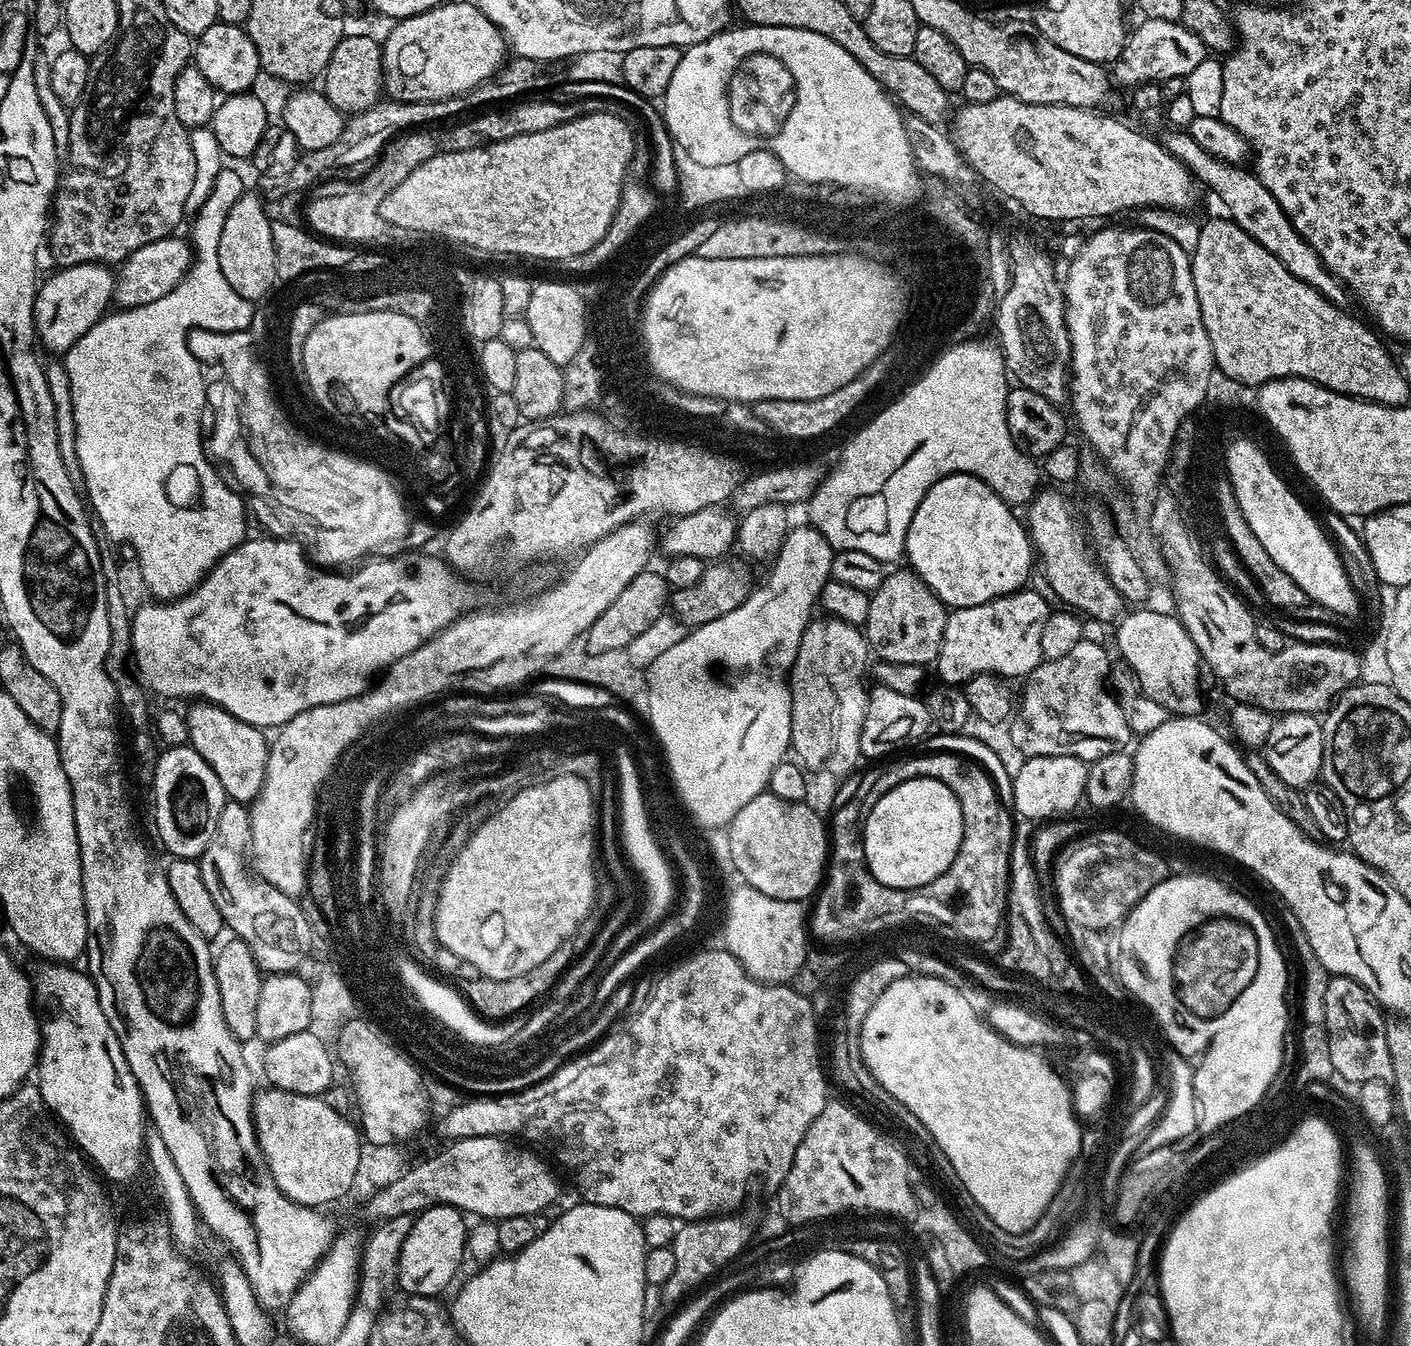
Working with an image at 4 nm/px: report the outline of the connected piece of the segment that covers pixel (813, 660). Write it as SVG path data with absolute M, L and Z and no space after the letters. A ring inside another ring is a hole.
M813 619L808 625L792 664L791 751L809 773L841 778L847 772L854 771L856 763L862 760L860 731L864 725L869 694L869 689L864 688L864 672L866 676L870 649L857 625L823 619Z

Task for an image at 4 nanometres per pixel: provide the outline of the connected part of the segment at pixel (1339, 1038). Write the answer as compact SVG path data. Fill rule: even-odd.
M1332 976L1326 986L1326 1030L1333 1070L1352 1080L1387 1081L1392 1072L1385 1021L1385 1013L1363 986L1345 976Z

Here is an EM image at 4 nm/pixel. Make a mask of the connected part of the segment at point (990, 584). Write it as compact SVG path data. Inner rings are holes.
M955 472L934 482L910 520L904 546L907 567L952 610L1021 591L1034 568L1034 549L1027 527L1012 512L977 476Z

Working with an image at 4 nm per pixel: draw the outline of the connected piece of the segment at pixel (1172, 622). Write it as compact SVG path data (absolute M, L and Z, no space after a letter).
M1144 610L1121 615L1115 625L1119 659L1132 669L1144 693L1154 698L1154 702L1161 704L1169 714L1199 717L1204 700L1200 697L1202 661L1198 646L1194 646L1190 634L1175 615L1140 611Z

